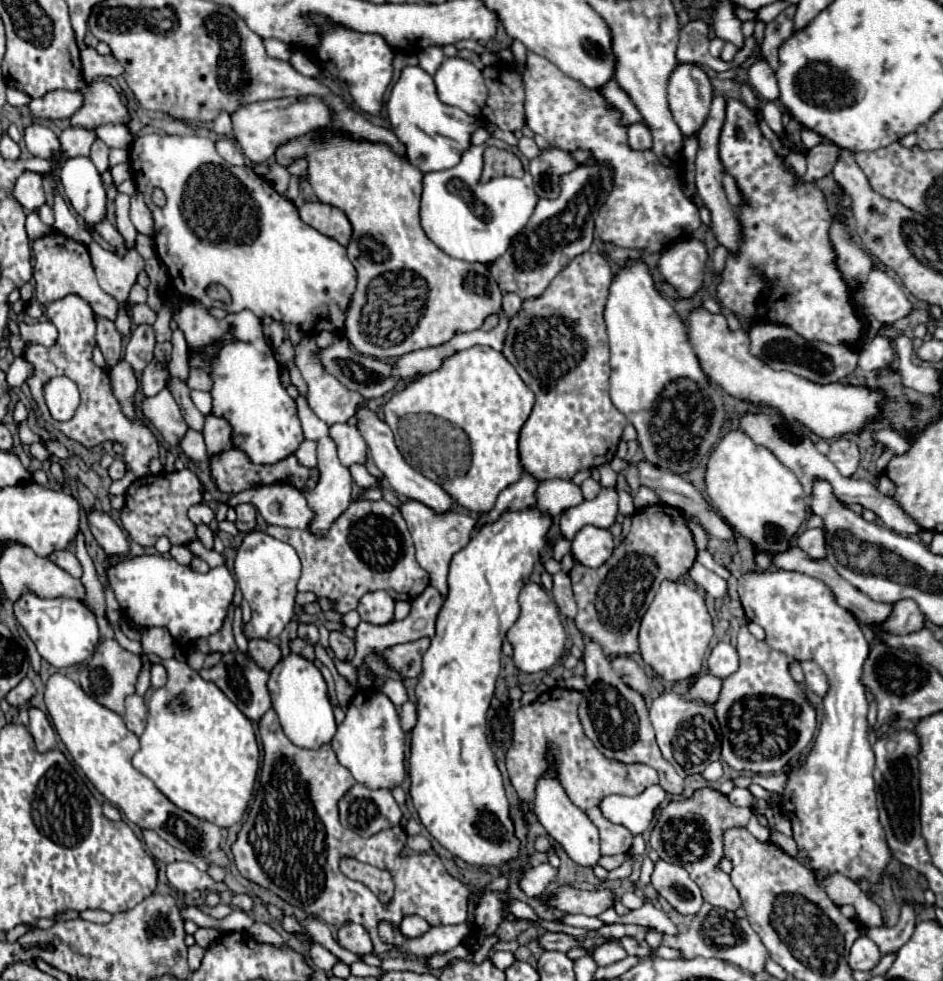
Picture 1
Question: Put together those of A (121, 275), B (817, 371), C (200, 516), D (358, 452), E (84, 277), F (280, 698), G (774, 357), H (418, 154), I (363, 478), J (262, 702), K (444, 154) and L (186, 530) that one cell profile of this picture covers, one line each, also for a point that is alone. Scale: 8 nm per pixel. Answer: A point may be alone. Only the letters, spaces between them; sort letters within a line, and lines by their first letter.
A
B G
C
D
E
F
H K
I
J
L

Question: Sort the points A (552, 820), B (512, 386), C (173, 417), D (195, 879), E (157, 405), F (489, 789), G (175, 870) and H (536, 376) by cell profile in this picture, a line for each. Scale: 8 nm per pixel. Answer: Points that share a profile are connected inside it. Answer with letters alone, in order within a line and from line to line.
A
B
C E
D G
F
H

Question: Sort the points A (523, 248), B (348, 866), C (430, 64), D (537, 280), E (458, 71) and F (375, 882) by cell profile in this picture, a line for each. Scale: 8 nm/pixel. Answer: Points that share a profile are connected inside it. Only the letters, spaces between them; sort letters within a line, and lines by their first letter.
A D
B F
C
E

